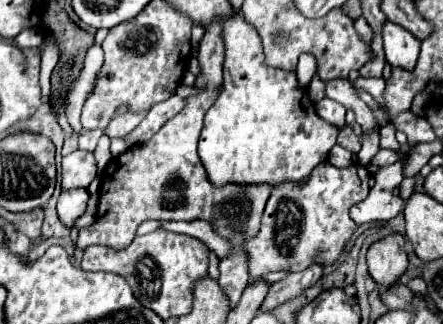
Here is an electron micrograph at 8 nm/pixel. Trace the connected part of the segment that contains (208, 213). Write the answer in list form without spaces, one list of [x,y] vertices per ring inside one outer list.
[[[215,18],[207,28],[205,28],[205,36],[199,44],[199,64],[201,64],[201,76],[197,78],[195,88],[201,90],[201,94],[193,96],[187,100],[187,106],[173,116],[171,120],[167,120],[163,124],[163,128],[149,140],[143,144],[135,144],[131,146],[127,152],[123,152],[121,156],[113,158],[107,168],[101,174],[101,188],[99,188],[99,208],[97,208],[97,218],[91,226],[81,228],[79,230],[79,238],[77,238],[77,248],[85,250],[87,246],[93,244],[101,244],[101,246],[109,246],[109,248],[127,248],[129,242],[133,242],[135,232],[139,228],[139,224],[143,224],[145,220],[183,220],[183,222],[191,222],[191,220],[209,220],[215,230],[227,238],[229,242],[235,244],[235,252],[219,262],[219,286],[223,290],[223,294],[229,300],[229,306],[235,308],[245,286],[247,286],[247,266],[243,266],[243,254],[239,254],[239,242],[243,242],[243,238],[249,238],[251,234],[255,234],[255,230],[259,230],[259,222],[261,222],[261,214],[265,210],[265,202],[269,198],[271,186],[223,186],[223,188],[213,188],[207,180],[207,172],[201,164],[201,158],[197,154],[197,142],[199,142],[199,134],[203,128],[205,112],[209,110],[209,106],[217,100],[217,90],[223,82],[223,58],[225,58],[225,46],[223,46],[223,20]]]

